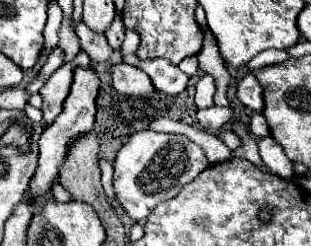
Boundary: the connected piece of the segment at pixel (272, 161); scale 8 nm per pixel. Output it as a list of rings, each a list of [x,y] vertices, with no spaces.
[[[258,137],[258,151],[262,161],[270,167],[270,171],[274,171],[280,177],[292,177],[292,161],[286,157],[286,153],[282,151],[282,147],[278,147],[278,143],[272,137]]]

